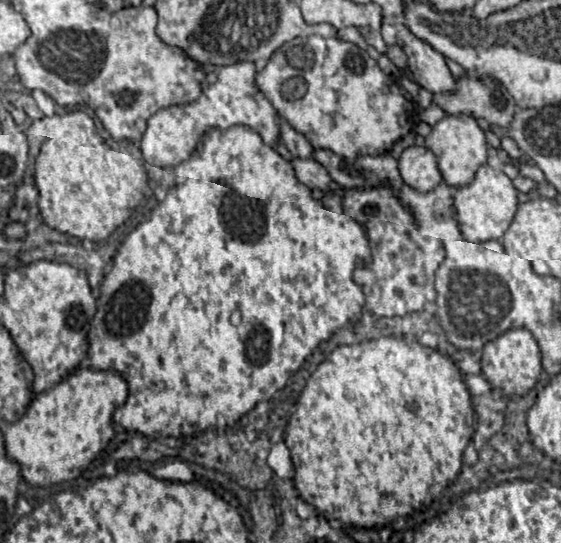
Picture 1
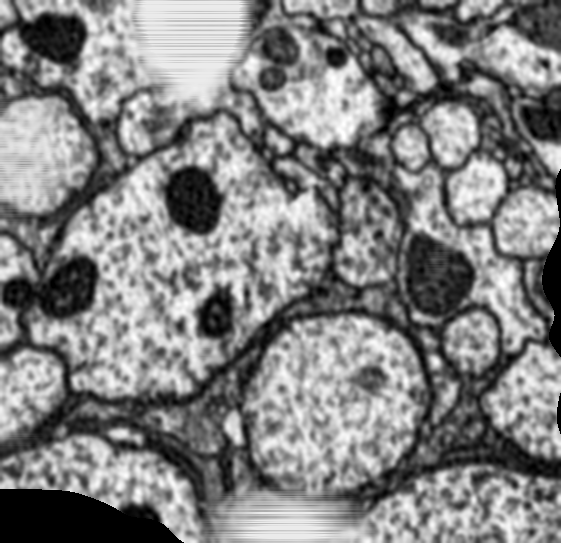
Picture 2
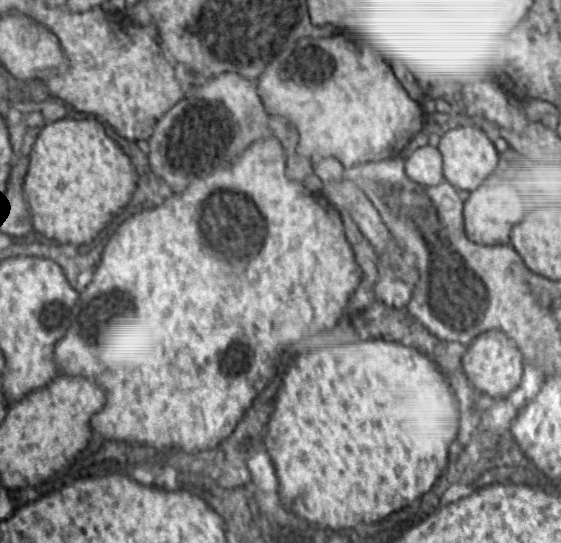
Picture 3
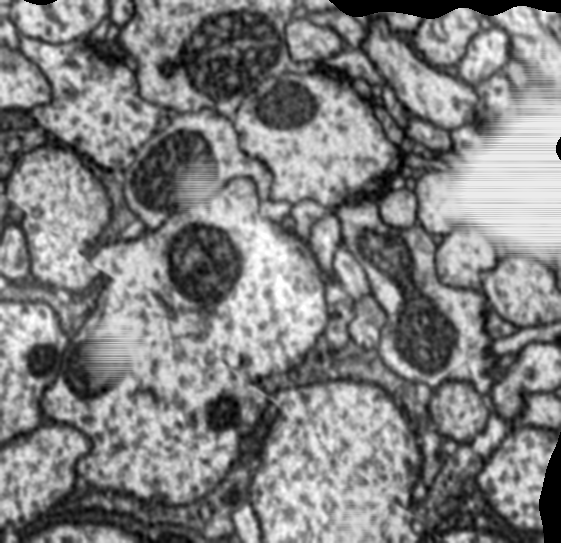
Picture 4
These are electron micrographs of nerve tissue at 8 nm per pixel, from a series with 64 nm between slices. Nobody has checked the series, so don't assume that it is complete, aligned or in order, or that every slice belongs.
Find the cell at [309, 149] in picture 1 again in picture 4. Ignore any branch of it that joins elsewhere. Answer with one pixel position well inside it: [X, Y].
[308, 213]

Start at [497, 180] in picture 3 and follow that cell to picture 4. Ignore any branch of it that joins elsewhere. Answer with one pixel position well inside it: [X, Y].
[464, 254]

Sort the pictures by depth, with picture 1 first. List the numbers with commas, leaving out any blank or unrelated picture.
1, 2, 3, 4

